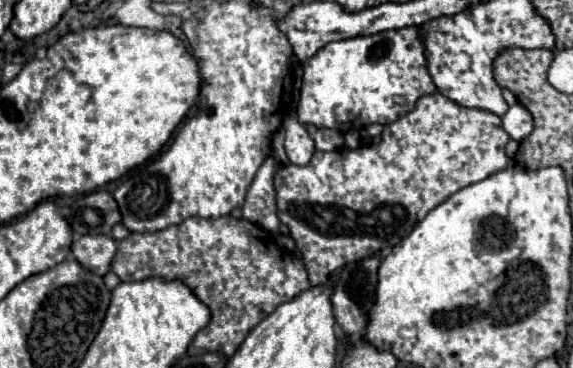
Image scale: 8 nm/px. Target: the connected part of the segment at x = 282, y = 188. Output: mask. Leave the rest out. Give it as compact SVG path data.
M441 93L423 95L417 99L415 109L401 115L397 121L387 123L381 133L379 145L361 145L357 149L337 149L331 153L315 151L313 159L305 165L287 165L275 173L277 215L295 239L303 257L311 285L321 285L329 275L349 261L357 261L379 253L381 249L395 247L405 239L423 217L459 189L483 181L495 171L509 165L505 143L509 135L501 127L501 119L493 113L479 109L465 109L441 97Z

